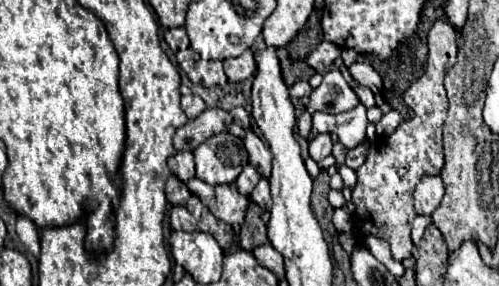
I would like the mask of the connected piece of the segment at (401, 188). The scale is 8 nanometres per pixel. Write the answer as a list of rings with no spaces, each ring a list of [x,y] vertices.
[[[446,18],[438,20],[430,28],[428,48],[430,48],[430,52],[428,52],[426,72],[422,74],[422,78],[418,82],[414,82],[404,92],[404,102],[412,110],[412,118],[406,120],[406,122],[400,122],[398,128],[390,136],[378,138],[370,146],[366,162],[356,170],[358,182],[356,182],[356,188],[352,192],[352,202],[356,204],[356,212],[352,216],[354,226],[358,226],[358,232],[362,232],[362,234],[374,234],[374,236],[384,238],[390,244],[392,254],[394,254],[394,258],[398,262],[402,262],[406,256],[410,256],[414,252],[414,244],[412,244],[412,238],[410,238],[410,228],[412,228],[412,222],[416,218],[416,212],[414,212],[416,184],[422,180],[422,176],[438,176],[442,166],[444,166],[442,126],[444,126],[446,112],[448,112],[448,98],[446,98],[446,92],[444,92],[444,74],[448,72],[448,68],[452,68],[456,64],[456,30]]]

